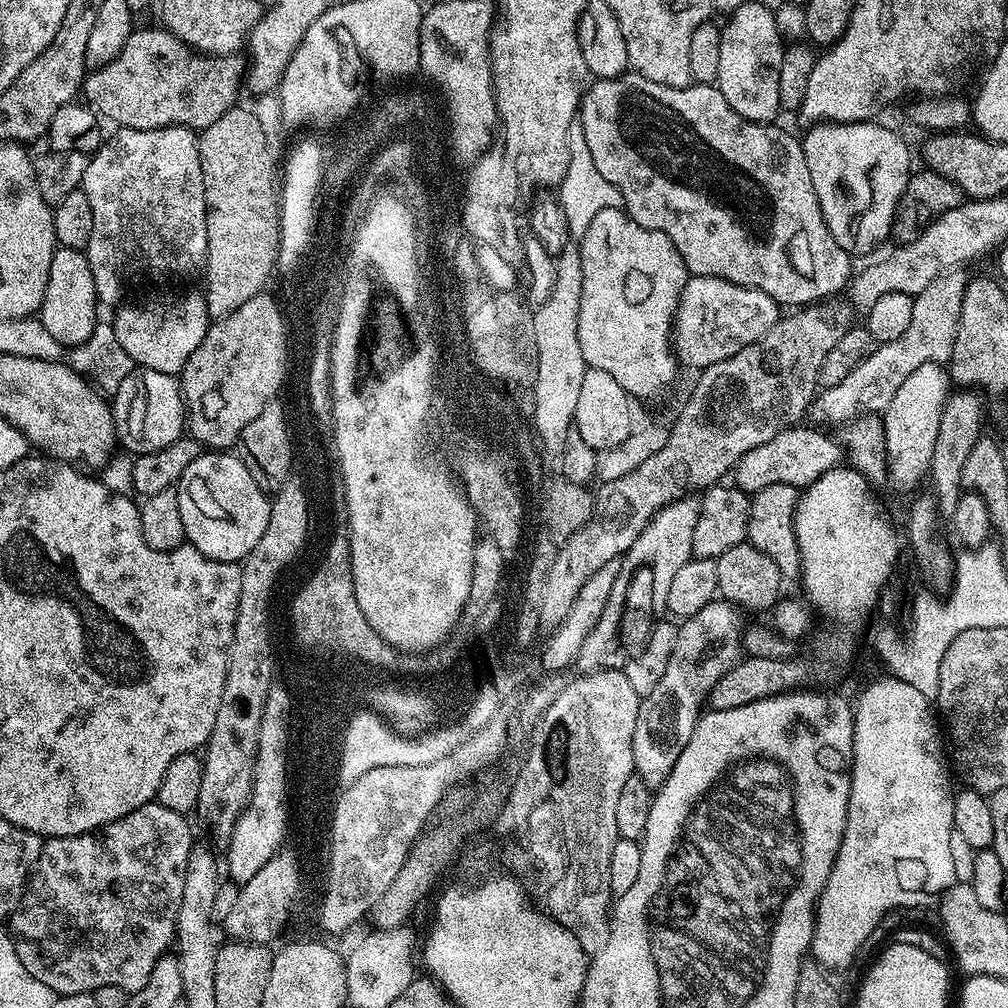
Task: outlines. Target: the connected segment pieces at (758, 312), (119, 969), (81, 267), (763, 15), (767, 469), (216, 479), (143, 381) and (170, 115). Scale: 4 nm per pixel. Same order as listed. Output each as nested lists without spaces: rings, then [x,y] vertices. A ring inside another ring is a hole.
[[[692,276],[680,295],[674,321],[677,361],[695,370],[714,366],[714,362],[722,362],[762,339],[780,318],[778,311],[779,304],[764,291],[713,276]]]
[[[155,802],[143,804],[138,810],[134,810],[124,817],[130,818],[130,822],[124,828],[126,828],[126,836],[132,838],[134,848],[130,846],[130,840],[128,840],[128,844],[124,846],[126,848],[126,862],[122,858],[122,866],[116,866],[116,862],[114,862],[116,858],[120,858],[120,846],[118,846],[118,854],[116,854],[116,850],[110,850],[110,852],[108,852],[108,848],[104,850],[96,842],[94,832],[45,839],[40,849],[40,858],[36,861],[35,869],[26,885],[25,894],[20,900],[20,907],[10,917],[10,925],[12,924],[13,928],[11,931],[18,937],[16,952],[20,956],[22,966],[26,966],[28,973],[34,978],[38,978],[38,982],[42,982],[42,986],[50,986],[50,990],[56,993],[57,997],[95,994],[98,986],[122,986],[122,990],[126,990],[130,994],[142,990],[142,986],[146,986],[146,982],[150,978],[150,970],[154,970],[156,963],[173,947],[176,934],[176,915],[178,914],[178,906],[182,902],[182,886],[186,878],[186,862],[190,858],[190,850],[194,843],[192,828],[184,821],[187,819],[181,813],[166,810],[166,806]],[[114,872],[122,872],[122,882],[118,886],[114,886],[114,888],[118,888],[114,894],[120,894],[120,896],[112,894],[112,880],[110,878]]]
[[[57,247],[50,262],[44,305],[40,307],[38,319],[44,323],[46,330],[50,330],[50,334],[54,334],[54,338],[58,338],[60,345],[77,346],[92,336],[98,323],[96,308],[96,287],[87,255],[78,248]]]
[[[747,2],[727,17],[728,25],[723,25],[720,37],[722,38],[722,54],[718,65],[716,84],[726,98],[726,102],[736,113],[747,120],[757,122],[772,122],[782,112],[780,104],[780,87],[778,78],[782,70],[782,60],[785,41],[780,41],[780,28],[776,25],[774,12],[757,2]]]
[[[793,426],[784,428],[770,442],[762,442],[762,446],[754,446],[750,454],[746,454],[736,463],[734,469],[735,487],[743,492],[755,494],[766,486],[775,484],[793,484],[798,490],[803,490],[812,484],[822,474],[831,468],[839,468],[842,464],[842,448],[835,439],[823,436],[812,428]]]
[[[224,450],[205,451],[186,466],[175,490],[187,543],[206,558],[231,564],[243,561],[261,541],[270,522],[271,503],[251,470],[238,457],[228,455],[232,454]]]
[[[140,368],[138,374],[140,374],[140,384],[129,383],[118,392],[118,398],[120,398],[118,412],[123,424],[122,436],[123,439],[125,436],[129,440],[129,449],[127,448],[129,453],[157,452],[185,435],[186,405],[182,384],[176,376],[167,376],[158,370]],[[143,408],[144,413],[136,420],[136,412],[142,411]]]
[[[137,27],[126,38],[126,46],[122,46],[122,54],[114,58],[106,66],[89,71],[84,78],[82,96],[85,101],[105,121],[113,120],[120,128],[134,130],[154,130],[155,128],[170,128],[179,126],[193,130],[208,128],[222,114],[226,114],[237,103],[236,95],[246,80],[246,60],[243,55],[205,56],[194,54],[185,40],[179,40],[174,33],[163,27]]]

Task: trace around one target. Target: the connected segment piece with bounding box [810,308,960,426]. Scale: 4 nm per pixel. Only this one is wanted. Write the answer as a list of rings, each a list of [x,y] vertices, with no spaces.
[[[914,308],[910,317],[910,327],[902,333],[902,338],[894,338],[894,342],[877,344],[872,353],[862,361],[838,386],[825,388],[815,397],[810,408],[810,416],[816,420],[829,420],[832,424],[847,425],[861,418],[882,414],[890,406],[894,394],[898,394],[898,386],[918,370],[918,366],[927,364],[947,365],[952,359],[954,338],[958,330],[960,312],[944,312],[932,308]]]

